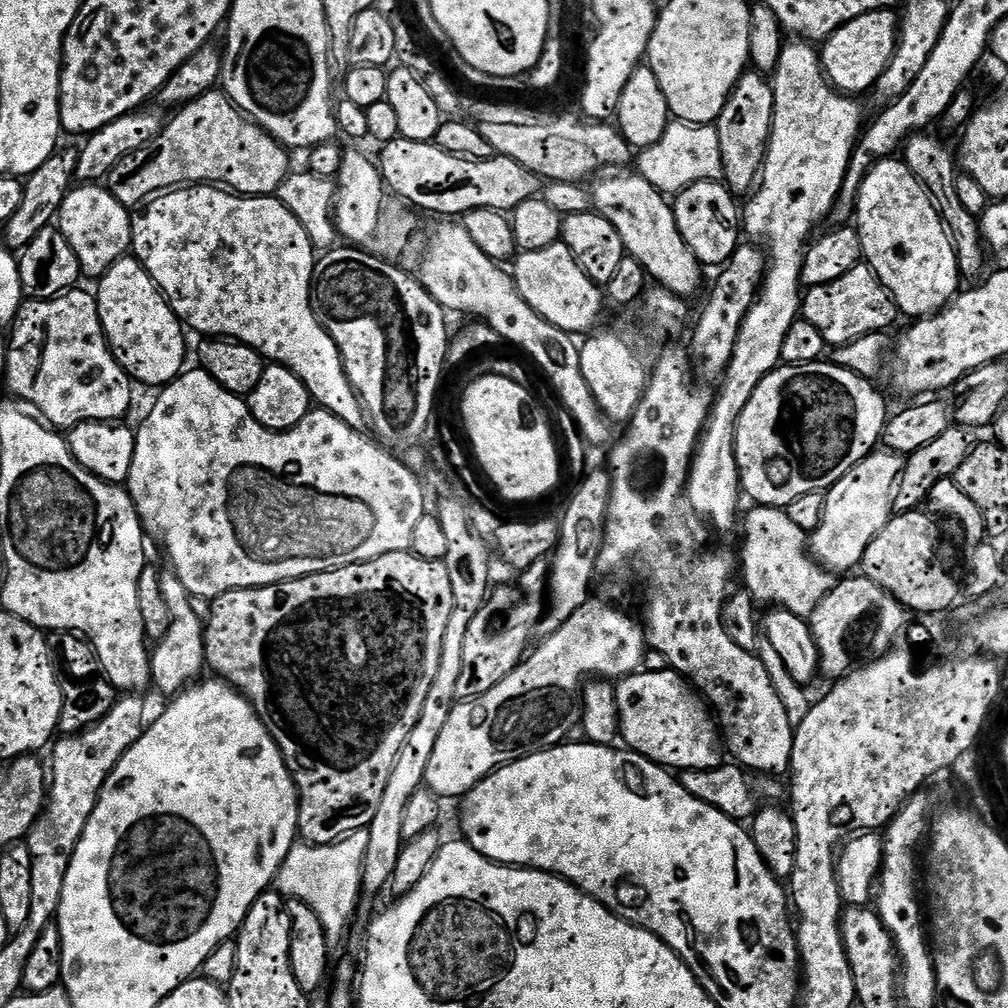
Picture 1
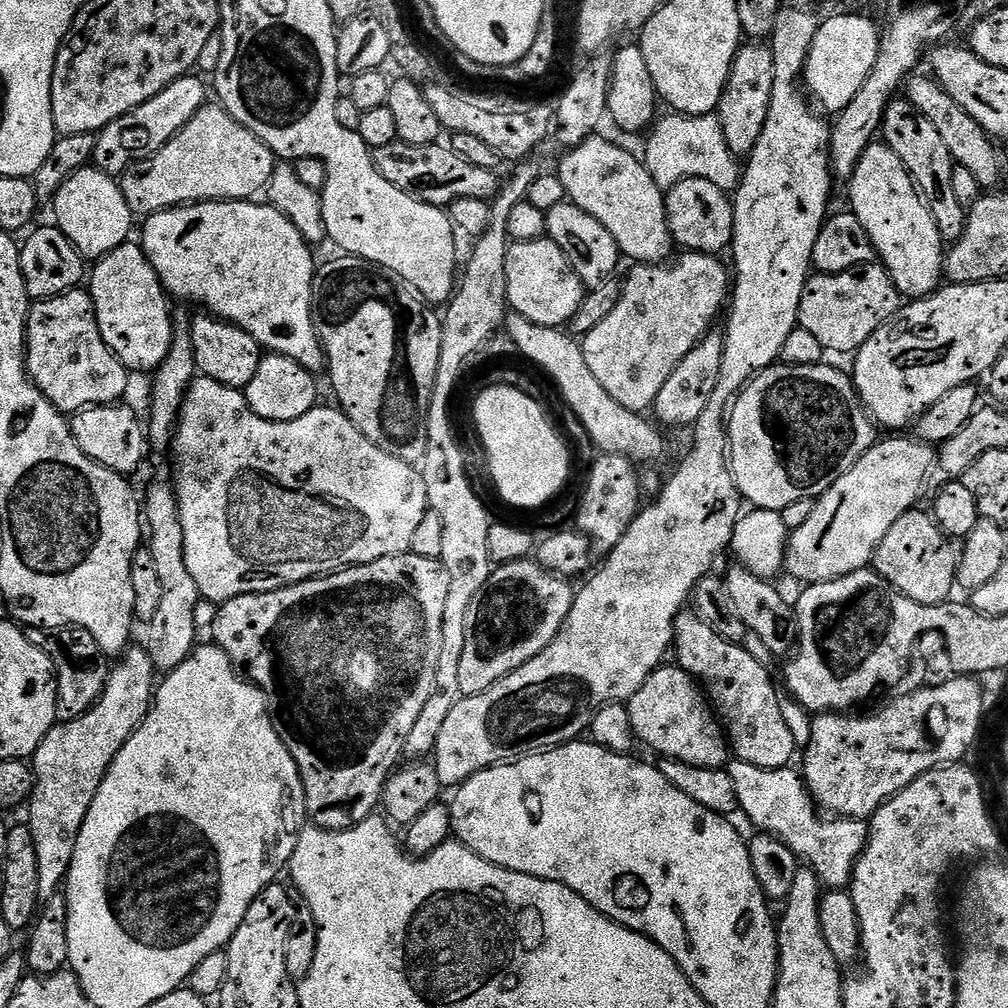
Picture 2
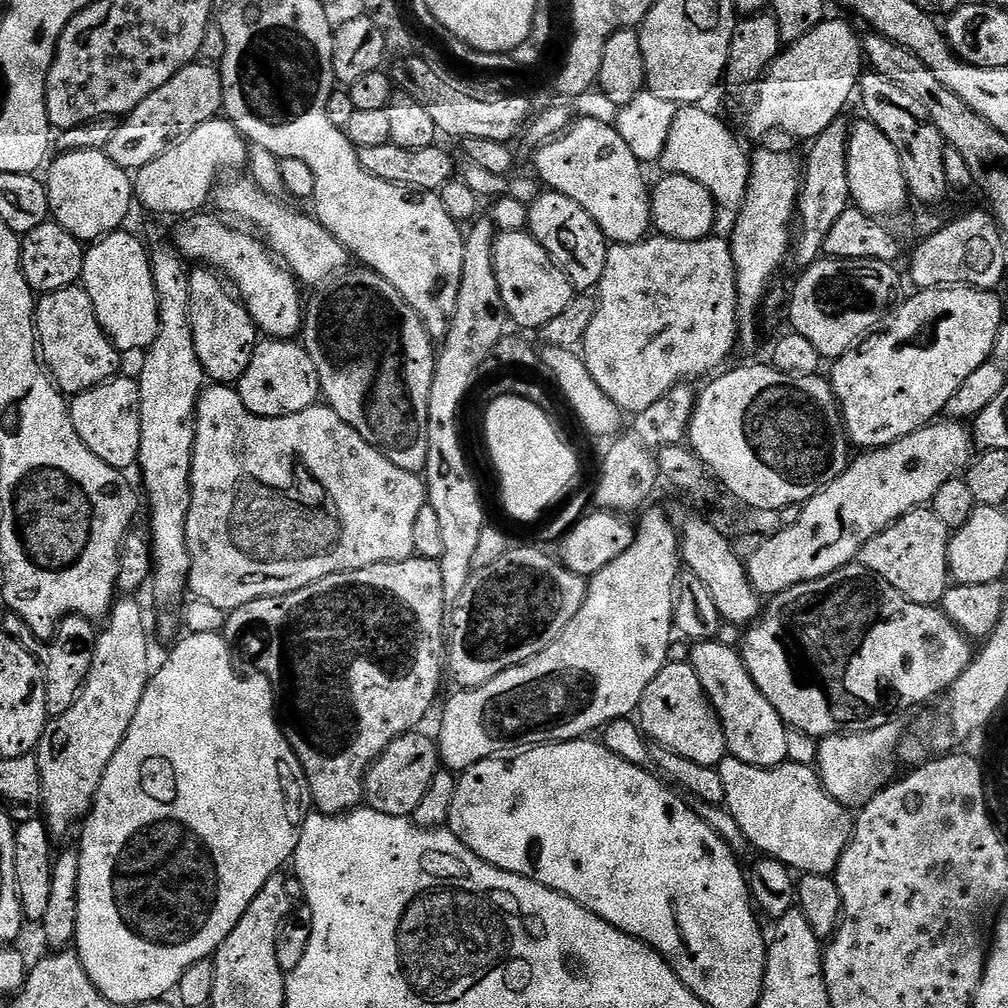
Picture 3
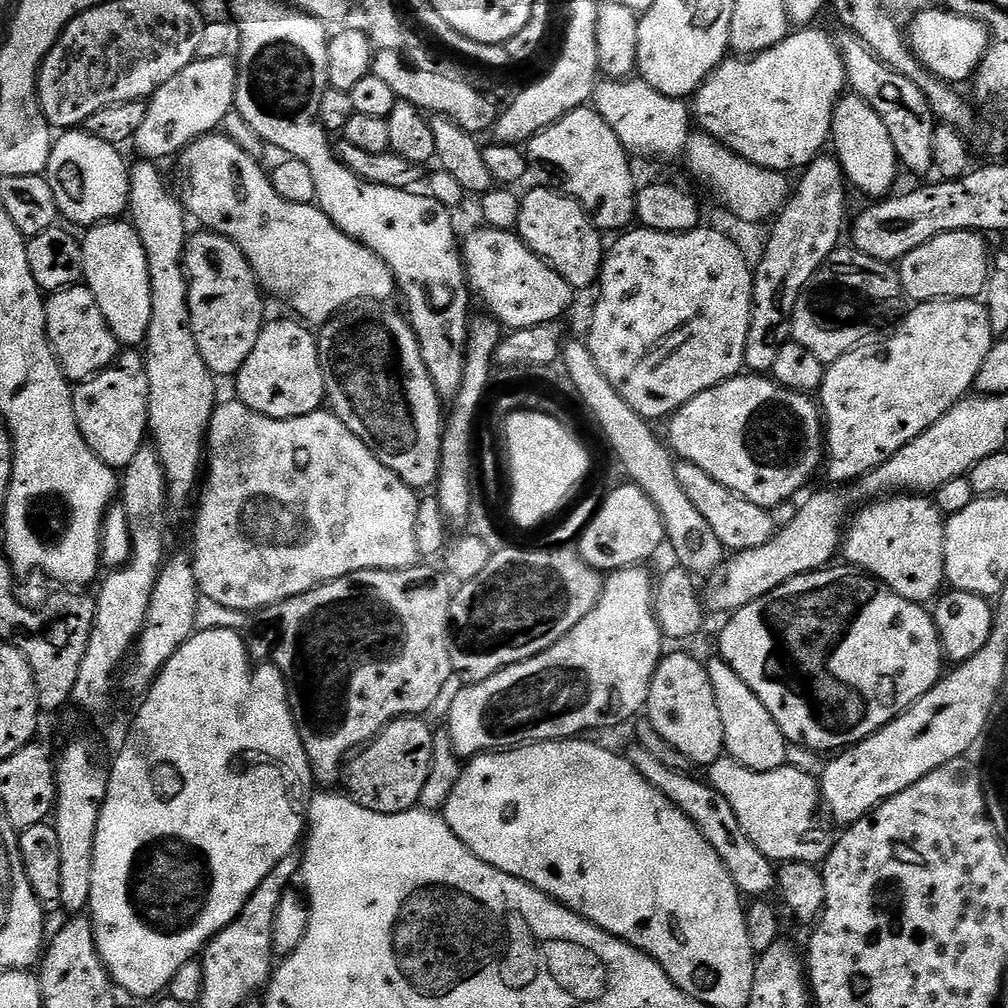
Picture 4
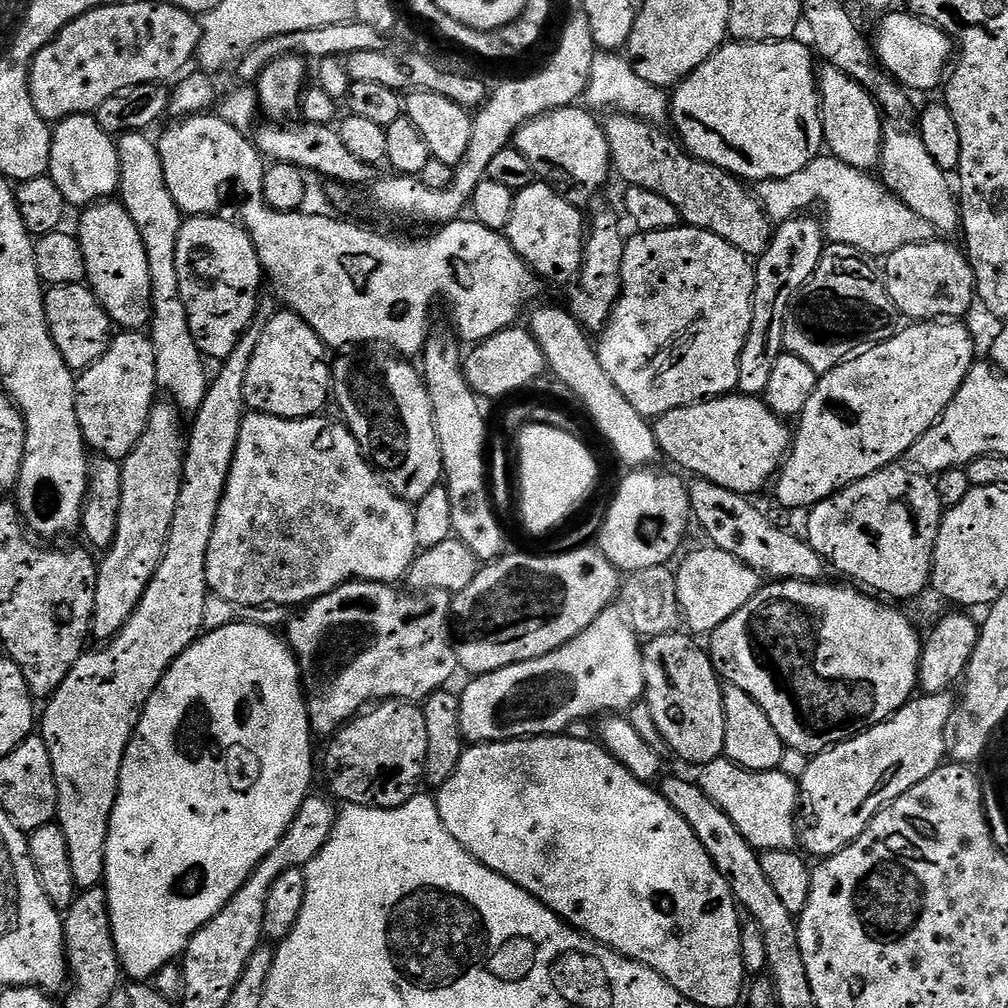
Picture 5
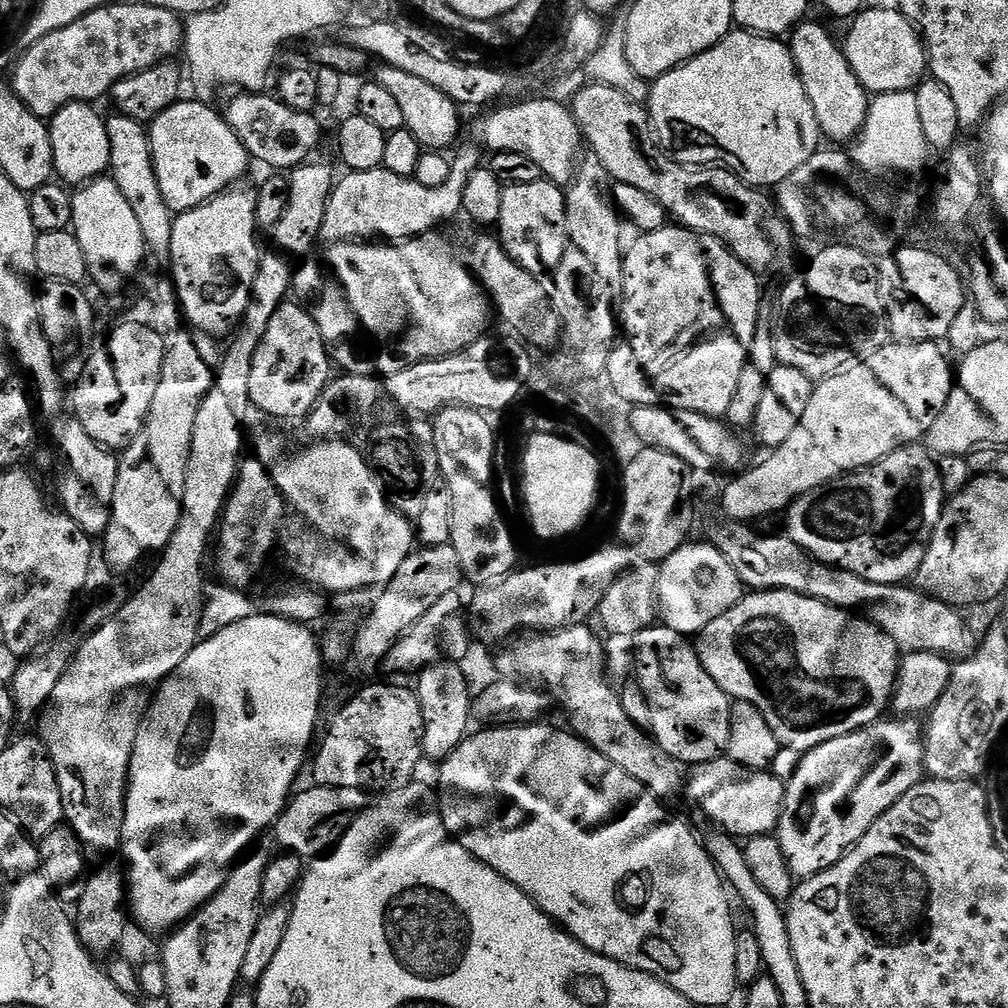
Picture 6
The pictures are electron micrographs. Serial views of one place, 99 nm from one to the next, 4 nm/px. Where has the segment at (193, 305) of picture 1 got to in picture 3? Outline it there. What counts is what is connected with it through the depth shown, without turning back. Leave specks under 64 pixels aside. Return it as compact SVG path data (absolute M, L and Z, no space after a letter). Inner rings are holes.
M193 214L177 223L180 224L174 237L177 252L185 261L197 260L197 265L207 266L223 274L227 283L238 293L239 299L248 305L248 313L265 337L278 340L299 337L306 308L302 300L300 304L302 288L296 277L282 266L281 261L259 235L251 231L239 232L238 229L231 228L236 226L219 215L204 215Z

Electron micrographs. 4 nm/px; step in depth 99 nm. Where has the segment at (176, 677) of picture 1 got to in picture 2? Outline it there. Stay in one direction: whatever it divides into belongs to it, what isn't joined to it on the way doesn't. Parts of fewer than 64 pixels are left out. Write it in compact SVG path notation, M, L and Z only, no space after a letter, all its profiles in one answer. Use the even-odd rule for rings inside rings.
M164 480L154 481L148 493L145 496L143 493L142 508L146 513L146 546L154 554L160 587L158 610L154 610L154 618L147 621L148 637L142 640L142 644L148 649L148 657L157 673L167 674L182 666L197 647L195 610L202 597L198 586L194 586L194 578L190 578L190 570L186 570L180 501L175 487L169 481L168 484Z

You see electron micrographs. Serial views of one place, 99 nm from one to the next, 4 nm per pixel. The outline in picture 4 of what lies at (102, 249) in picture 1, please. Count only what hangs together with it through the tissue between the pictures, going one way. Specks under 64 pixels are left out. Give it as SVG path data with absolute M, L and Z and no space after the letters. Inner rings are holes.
M68 130L55 137L46 175L50 182L50 190L54 190L57 213L63 219L65 216L69 225L102 224L127 213L130 164L129 161L124 161L120 152L123 151L117 145L102 142L102 138L96 138L94 134L83 130Z

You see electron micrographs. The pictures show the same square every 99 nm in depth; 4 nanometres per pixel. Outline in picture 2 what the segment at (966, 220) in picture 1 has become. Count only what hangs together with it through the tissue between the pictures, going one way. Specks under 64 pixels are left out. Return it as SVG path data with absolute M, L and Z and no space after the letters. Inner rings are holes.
M894 98L886 106L882 125L882 140L906 166L910 178L916 183L916 191L924 198L930 214L940 231L945 245L951 246L964 233L966 210L954 195L954 161L946 142L942 142L938 129L906 98Z

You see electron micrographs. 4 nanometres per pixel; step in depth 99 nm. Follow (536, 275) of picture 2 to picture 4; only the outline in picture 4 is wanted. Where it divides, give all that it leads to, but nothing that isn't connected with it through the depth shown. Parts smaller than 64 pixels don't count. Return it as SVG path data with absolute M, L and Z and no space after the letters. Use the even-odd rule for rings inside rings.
M480 226L477 232L472 232L462 240L462 261L468 281L469 289L480 295L480 300L485 304L487 311L500 321L505 329L529 328L543 324L555 324L568 312L572 304L574 289L549 266L542 257L531 252L515 231L506 228L489 228Z

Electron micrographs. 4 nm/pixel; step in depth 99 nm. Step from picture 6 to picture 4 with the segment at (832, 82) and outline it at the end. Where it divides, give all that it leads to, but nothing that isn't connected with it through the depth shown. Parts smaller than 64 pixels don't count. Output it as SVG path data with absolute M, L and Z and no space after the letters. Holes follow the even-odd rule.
M855 94L841 96L832 115L830 144L836 147L834 155L853 189L856 187L858 191L872 196L868 198L884 198L895 189L892 187L896 184L898 161L894 142L890 142L890 130L886 130L882 118L878 118L876 111L862 97Z

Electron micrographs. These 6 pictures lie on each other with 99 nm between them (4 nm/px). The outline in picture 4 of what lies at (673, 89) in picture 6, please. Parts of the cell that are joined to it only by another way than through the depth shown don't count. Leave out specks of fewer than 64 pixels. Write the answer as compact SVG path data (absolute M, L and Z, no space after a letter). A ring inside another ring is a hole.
M804 26L778 42L778 46L759 52L757 56L728 58L719 64L694 93L694 120L703 131L709 132L715 140L721 140L750 163L792 174L795 168L807 168L825 151L832 134L832 115L837 102L845 95L847 83L839 43L819 32L816 26Z

